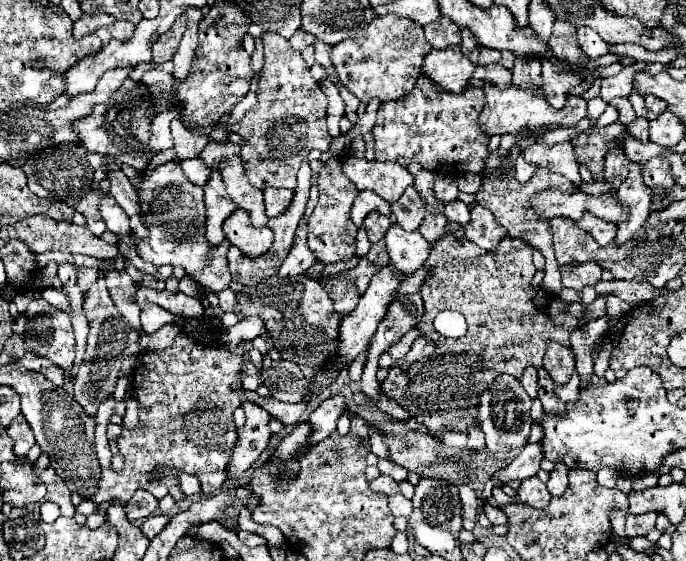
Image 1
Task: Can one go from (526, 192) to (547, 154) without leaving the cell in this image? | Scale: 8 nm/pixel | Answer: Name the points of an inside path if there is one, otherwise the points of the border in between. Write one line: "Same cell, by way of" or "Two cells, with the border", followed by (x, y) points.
Two cells, with the border (539, 169), (549, 169), (551, 170), (551, 172), (556, 172), (557, 174), (560, 174), (561, 176), (568, 178), (576, 186)

